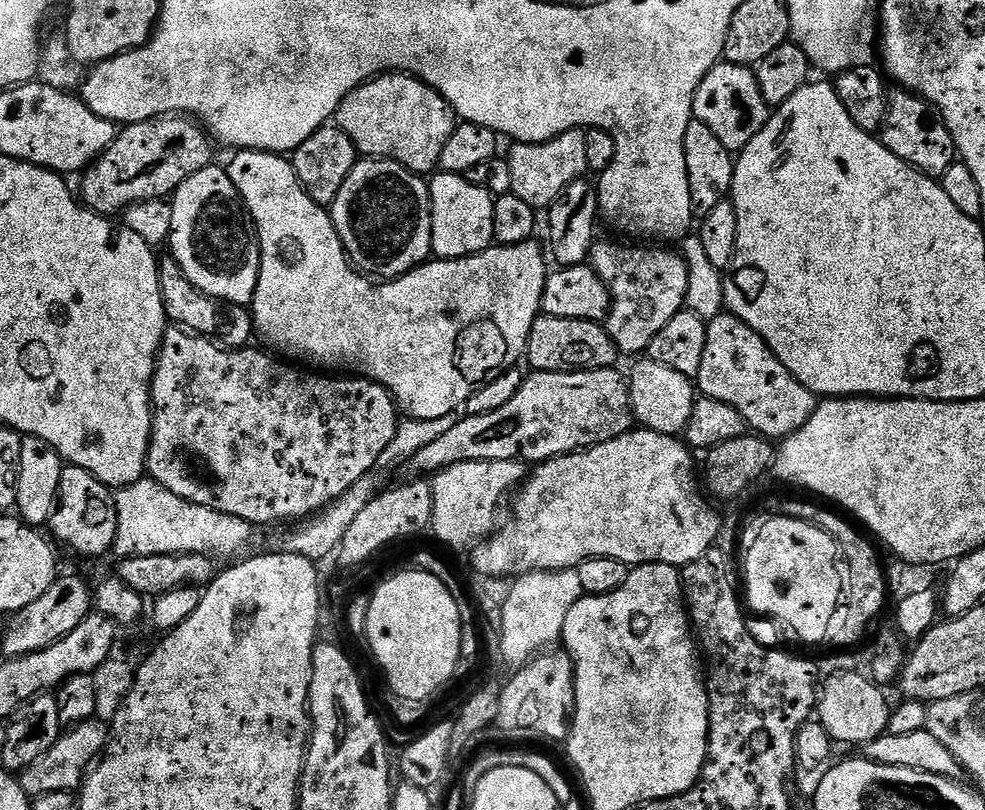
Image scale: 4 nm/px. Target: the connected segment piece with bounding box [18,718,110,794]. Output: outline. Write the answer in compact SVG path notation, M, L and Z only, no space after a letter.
M97 718L71 725L41 760L19 773L20 784L29 794L76 792L83 785L93 765L105 755L109 744L110 724L107 719Z

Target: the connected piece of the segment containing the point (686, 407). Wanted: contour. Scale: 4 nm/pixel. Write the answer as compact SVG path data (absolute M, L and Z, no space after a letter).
M644 358L633 370L628 380L628 393L632 403L632 415L641 429L679 437L690 422L690 414L694 414L694 406L698 399L698 389L686 374L678 374L678 370L670 370L670 366L662 366L662 362Z

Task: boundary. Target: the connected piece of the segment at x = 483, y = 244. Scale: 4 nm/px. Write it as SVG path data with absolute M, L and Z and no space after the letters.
M440 172L431 177L428 185L432 195L432 256L437 260L461 260L493 247L494 198L482 186L474 186L467 175Z

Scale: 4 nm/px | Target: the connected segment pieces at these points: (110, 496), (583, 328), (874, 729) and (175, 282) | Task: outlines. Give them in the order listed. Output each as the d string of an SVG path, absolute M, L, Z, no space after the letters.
M65 467L60 483L60 500L50 521L51 528L66 547L73 548L80 556L111 553L118 534L118 510L113 489L86 470Z
M541 314L530 330L526 364L537 372L589 372L611 368L617 363L616 359L618 353L607 327L595 320L554 318Z
M860 670L827 677L818 692L818 721L837 745L863 746L874 742L874 738L888 732L892 717L892 708L884 692L881 685Z
M170 254L165 255L159 261L160 285L164 298L164 309L169 321L198 336L204 336L208 340L214 340L225 348L246 348L253 343L254 325L251 311L245 305L231 304L225 300L216 300L213 296L207 296L178 266L178 262Z

